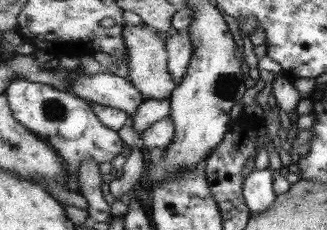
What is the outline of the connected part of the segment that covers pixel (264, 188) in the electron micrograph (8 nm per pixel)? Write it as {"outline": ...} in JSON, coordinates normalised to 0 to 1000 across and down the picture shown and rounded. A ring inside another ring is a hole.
{"outline":[[[777,730],[749,774],[740,800],[740,848],[765,930],[795,926],[817,913],[850,843],[841,843],[835,743]]]}

